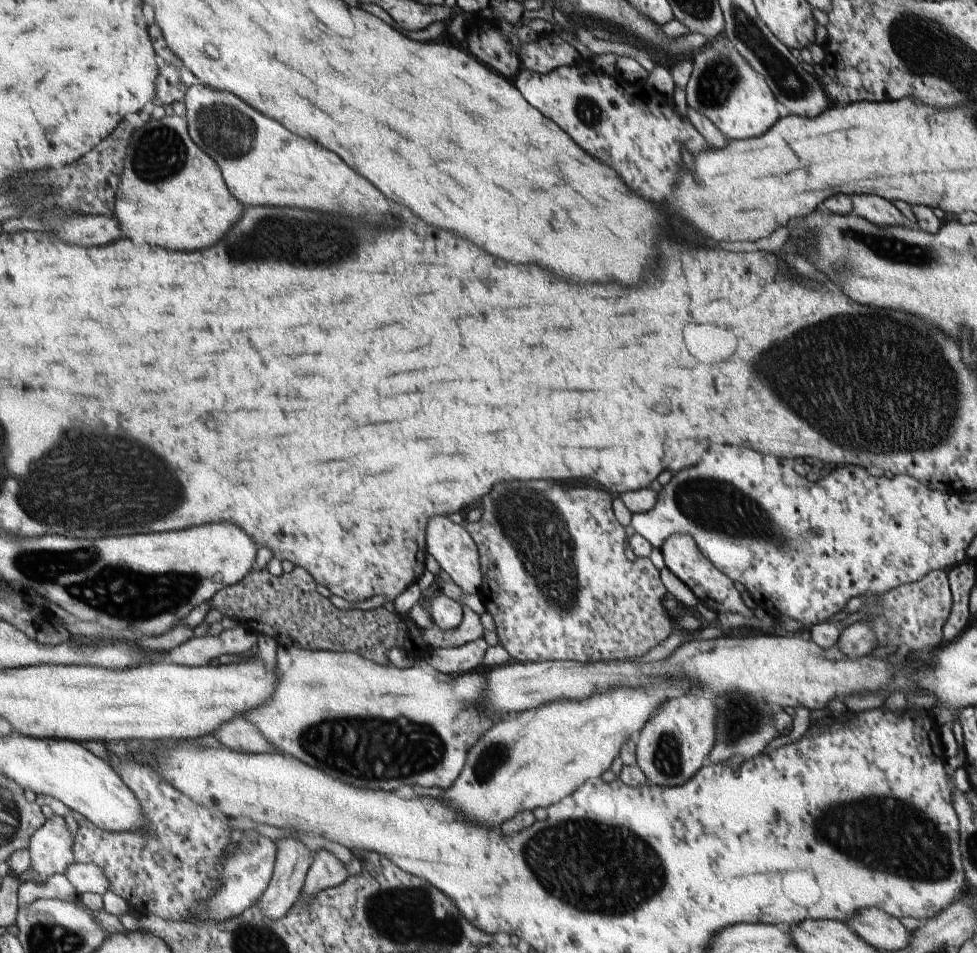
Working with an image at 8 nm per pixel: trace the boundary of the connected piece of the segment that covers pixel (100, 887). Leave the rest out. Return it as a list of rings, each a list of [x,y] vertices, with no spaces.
[[[72,863],[66,867],[66,878],[70,884],[79,892],[80,896],[84,893],[98,893],[103,895],[109,889],[109,880],[98,868],[98,865],[92,863]]]

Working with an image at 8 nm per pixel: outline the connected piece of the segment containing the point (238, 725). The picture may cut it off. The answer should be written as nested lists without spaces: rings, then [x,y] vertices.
[[[244,718],[231,720],[223,724],[214,734],[222,746],[239,753],[262,754],[274,753],[277,750],[259,728]]]

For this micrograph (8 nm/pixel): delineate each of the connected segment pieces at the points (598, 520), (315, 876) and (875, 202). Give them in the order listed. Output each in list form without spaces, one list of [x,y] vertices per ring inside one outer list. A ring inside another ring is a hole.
[[[530,480],[530,482],[524,482],[524,486],[522,482],[510,482],[510,484],[498,484],[498,488],[494,488],[494,492],[486,496],[486,500],[482,500],[482,508],[484,508],[482,520],[475,523],[469,522],[467,525],[470,536],[473,536],[481,555],[481,572],[484,580],[478,595],[482,604],[487,608],[487,612],[494,619],[498,644],[509,652],[512,661],[521,663],[620,661],[625,658],[644,656],[650,648],[654,648],[670,636],[672,622],[668,618],[668,612],[662,606],[662,598],[666,596],[667,588],[663,582],[660,582],[660,572],[650,562],[649,557],[637,557],[634,562],[626,558],[626,550],[624,550],[626,530],[612,512],[612,496],[606,490],[580,488],[580,486],[568,488],[568,486],[550,482],[550,480]]]
[[[320,849],[313,853],[312,866],[305,878],[300,901],[309,903],[318,893],[328,887],[335,887],[348,877],[348,868],[332,852]]]
[[[851,195],[852,213],[879,227],[904,227],[907,218],[892,201],[878,195]]]

